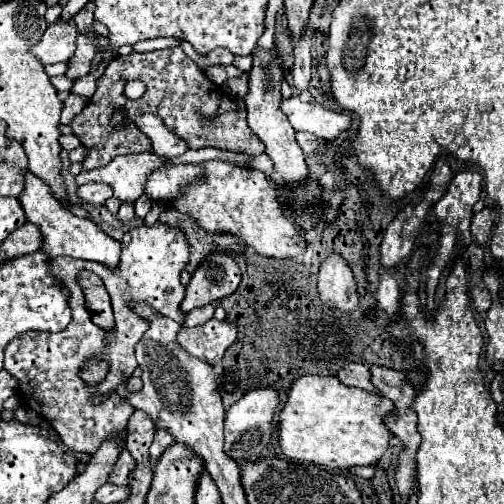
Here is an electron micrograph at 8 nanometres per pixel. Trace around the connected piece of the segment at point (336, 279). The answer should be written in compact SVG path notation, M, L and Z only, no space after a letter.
M336 251L326 255L320 265L318 295L324 305L342 313L352 313L360 303L354 273L348 261Z

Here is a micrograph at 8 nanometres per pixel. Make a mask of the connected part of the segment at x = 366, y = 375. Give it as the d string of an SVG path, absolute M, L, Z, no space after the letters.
M346 363L336 373L336 377L346 385L352 385L352 387L358 387L358 389L364 389L364 391L376 391L370 383L370 369L362 363Z

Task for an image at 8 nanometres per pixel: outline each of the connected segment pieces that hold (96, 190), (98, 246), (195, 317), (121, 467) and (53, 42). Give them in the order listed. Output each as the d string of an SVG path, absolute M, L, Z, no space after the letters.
M86 183L78 187L78 197L90 205L104 205L112 197L112 187L106 183Z
M30 171L24 173L24 191L18 197L26 219L34 225L38 225L40 233L42 233L42 247L40 251L44 251L48 257L56 257L56 255L68 255L68 257L78 257L78 259L90 259L90 261L98 261L104 265L118 265L120 261L120 243L112 237L108 237L96 223L92 223L90 219L84 217L76 217L72 213L68 213L56 197L52 197L50 187L34 177Z
M204 305L204 307L198 307L198 309L190 311L186 315L186 327L196 327L196 325L206 323L208 319L212 319L214 311L216 311L216 305Z
M122 451L120 457L118 457L118 461L114 463L114 467L112 467L112 471L110 471L108 481L114 483L114 485L126 485L128 473L134 469L134 465L136 465L136 463L134 463L134 459L130 457L130 453L128 453L128 451Z
M56 21L56 23L48 25L42 39L32 47L34 57L38 57L38 61L42 65L68 61L72 57L72 53L74 53L76 33L78 31L76 31L72 21L68 21L68 23Z

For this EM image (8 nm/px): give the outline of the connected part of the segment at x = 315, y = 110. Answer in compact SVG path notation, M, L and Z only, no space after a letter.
M298 95L282 99L280 109L296 131L308 131L318 139L334 139L350 127L350 115L330 111L318 103L308 103Z

